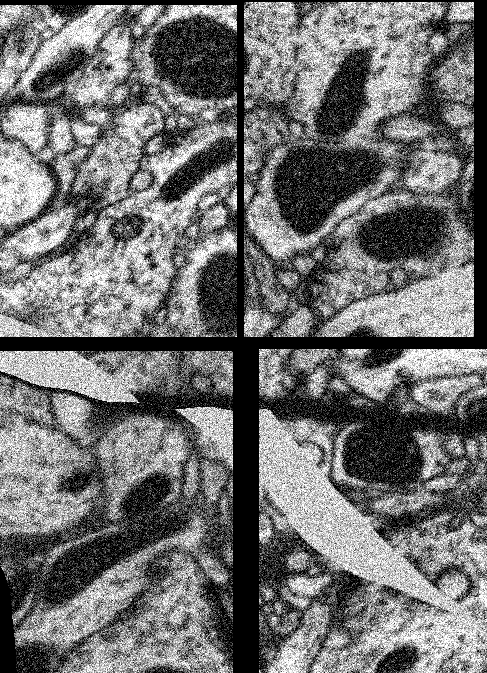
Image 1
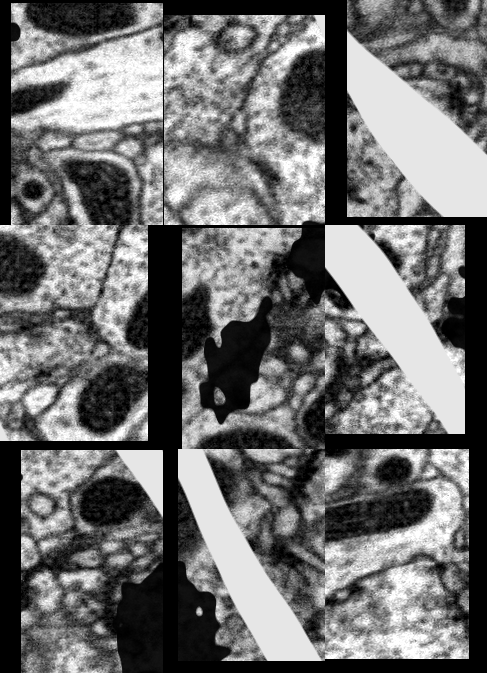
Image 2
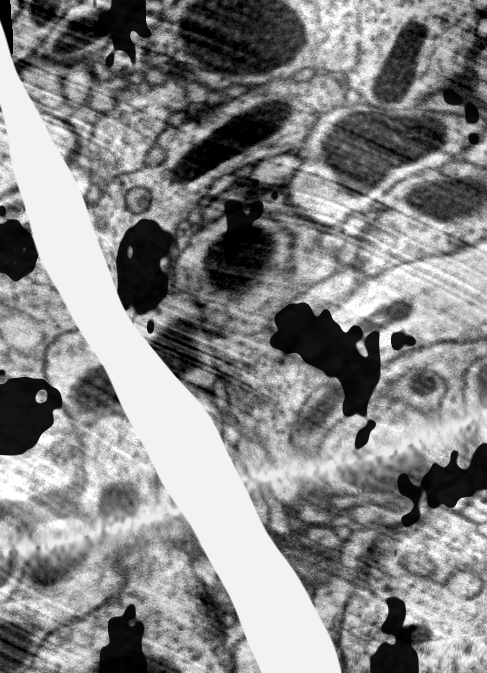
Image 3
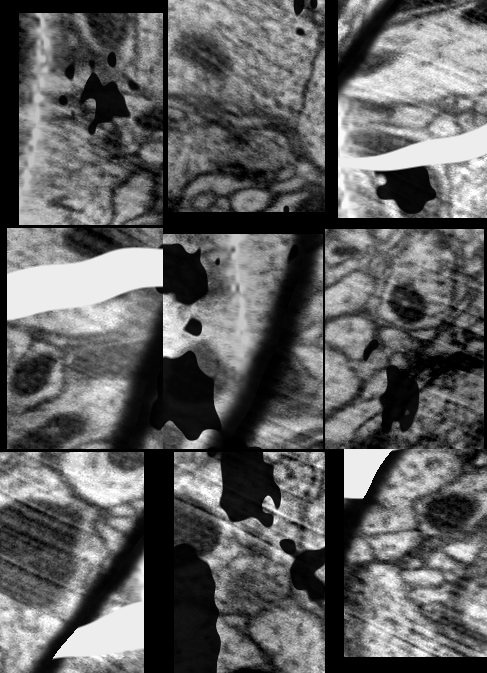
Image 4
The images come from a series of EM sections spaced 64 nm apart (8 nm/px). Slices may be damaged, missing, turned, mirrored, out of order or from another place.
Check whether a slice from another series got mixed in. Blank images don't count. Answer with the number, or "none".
none

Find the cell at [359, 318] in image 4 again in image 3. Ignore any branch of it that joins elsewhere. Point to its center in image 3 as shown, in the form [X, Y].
[39, 81]

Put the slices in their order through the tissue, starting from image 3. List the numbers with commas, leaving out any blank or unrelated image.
3, 1, 2, 4

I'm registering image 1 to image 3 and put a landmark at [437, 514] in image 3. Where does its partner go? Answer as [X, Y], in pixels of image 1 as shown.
[430, 508]

